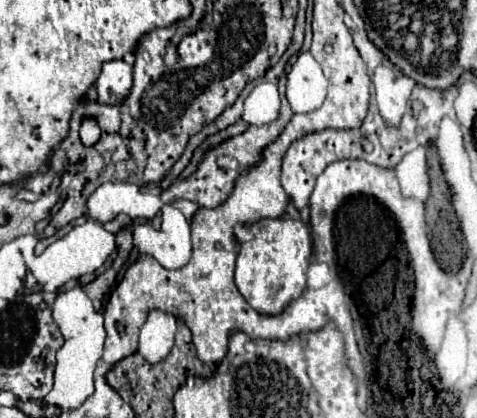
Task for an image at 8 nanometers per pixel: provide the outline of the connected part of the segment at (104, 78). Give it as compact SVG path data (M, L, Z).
M124 60L106 62L102 66L100 78L96 80L96 90L100 104L122 104L132 90L132 66Z

